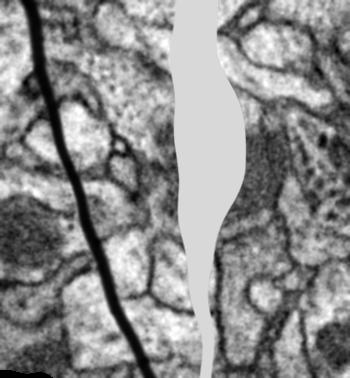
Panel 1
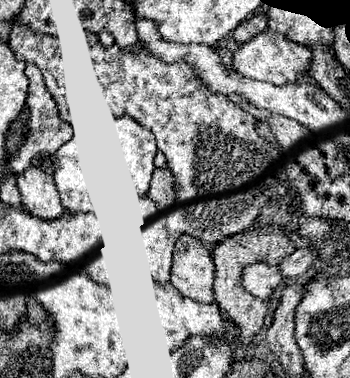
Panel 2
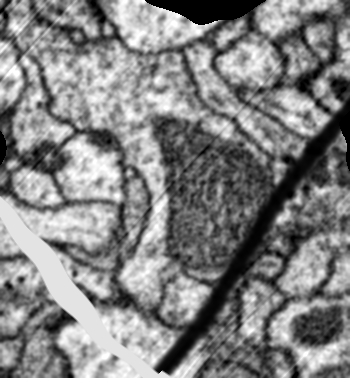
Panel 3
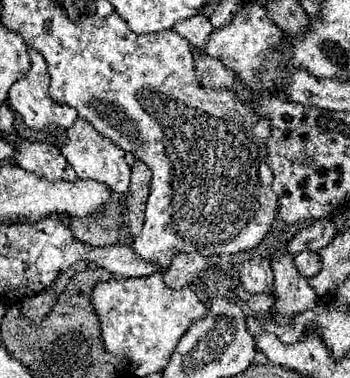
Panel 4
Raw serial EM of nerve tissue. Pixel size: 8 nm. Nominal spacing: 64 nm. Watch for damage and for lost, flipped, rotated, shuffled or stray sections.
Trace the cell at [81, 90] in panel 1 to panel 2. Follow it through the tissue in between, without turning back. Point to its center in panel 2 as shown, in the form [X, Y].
[46, 132]

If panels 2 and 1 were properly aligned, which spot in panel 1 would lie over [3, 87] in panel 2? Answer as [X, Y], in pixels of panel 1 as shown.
[22, 44]

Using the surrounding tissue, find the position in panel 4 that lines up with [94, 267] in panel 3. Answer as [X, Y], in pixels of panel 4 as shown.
[102, 245]

